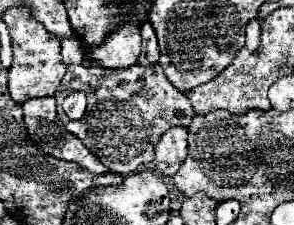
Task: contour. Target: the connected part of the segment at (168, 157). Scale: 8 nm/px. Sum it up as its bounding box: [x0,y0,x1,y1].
[153,127,187,175]

